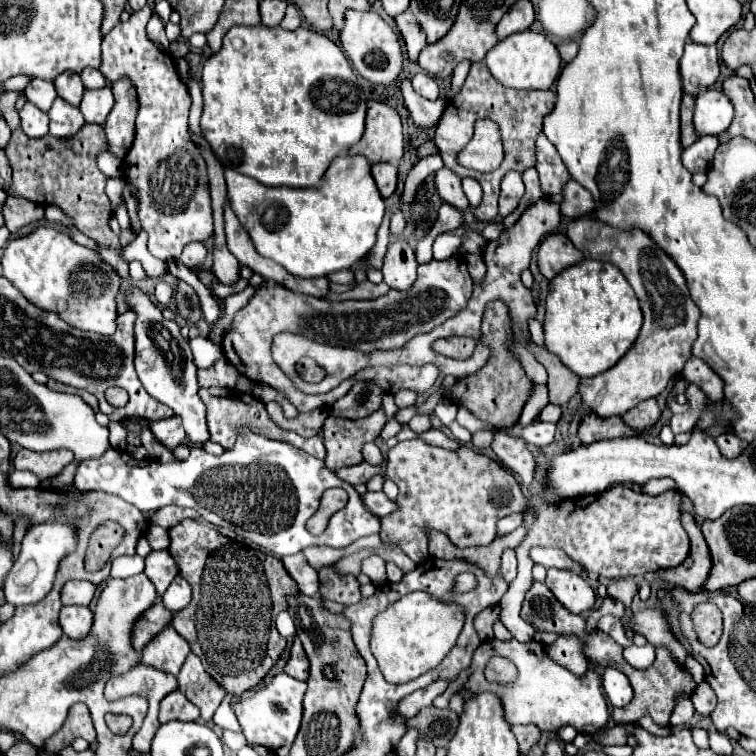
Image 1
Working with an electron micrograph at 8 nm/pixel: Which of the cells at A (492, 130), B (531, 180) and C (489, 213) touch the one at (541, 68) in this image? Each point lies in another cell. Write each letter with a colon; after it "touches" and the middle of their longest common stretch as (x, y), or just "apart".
A: apart
B: apart
C: touches (510, 87)

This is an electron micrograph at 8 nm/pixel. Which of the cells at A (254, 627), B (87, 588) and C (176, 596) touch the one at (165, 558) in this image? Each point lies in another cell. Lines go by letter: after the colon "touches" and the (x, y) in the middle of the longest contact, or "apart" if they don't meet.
A: touches (174, 560)
B: apart
C: touches (168, 586)

